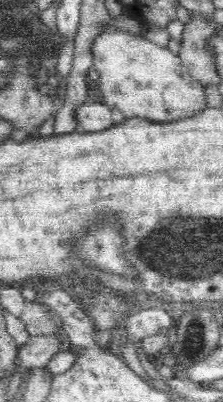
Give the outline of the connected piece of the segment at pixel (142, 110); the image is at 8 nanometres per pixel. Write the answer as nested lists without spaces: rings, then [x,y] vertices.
[[[116,30],[101,34],[93,44],[93,66],[100,75],[99,84],[104,93],[103,104],[119,110],[126,119],[139,119],[147,123],[167,125],[179,123],[207,108],[205,85],[191,77],[179,56],[173,55],[167,48],[156,46],[143,35],[133,36]]]

